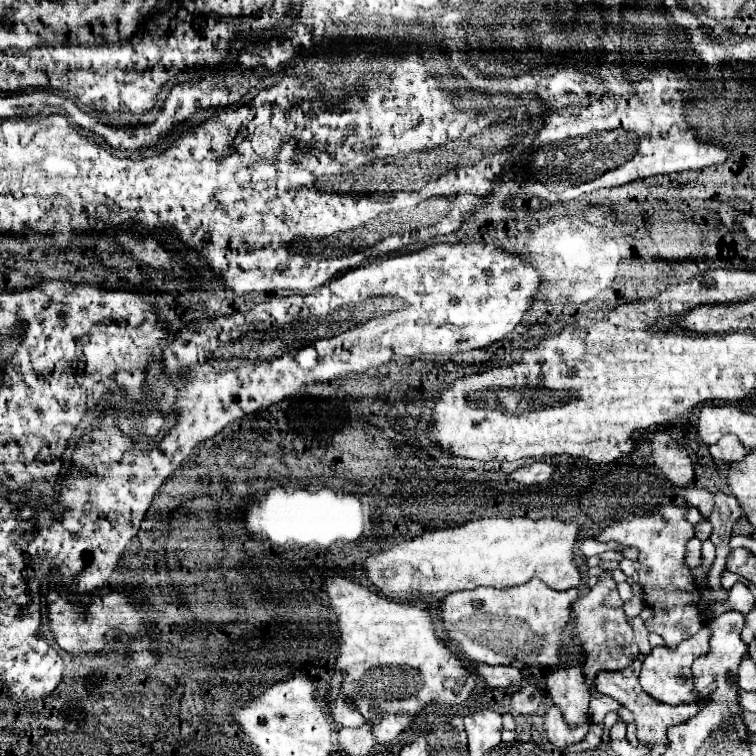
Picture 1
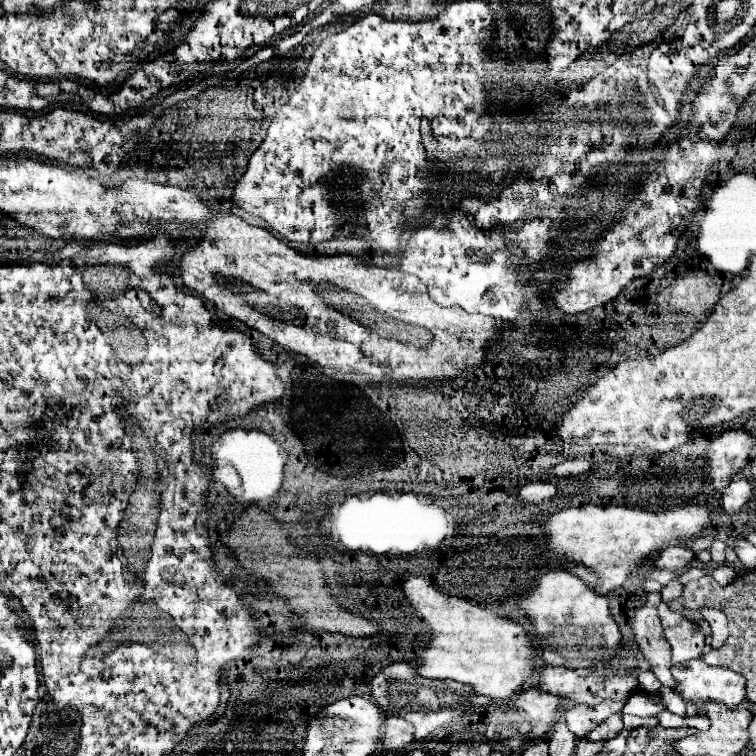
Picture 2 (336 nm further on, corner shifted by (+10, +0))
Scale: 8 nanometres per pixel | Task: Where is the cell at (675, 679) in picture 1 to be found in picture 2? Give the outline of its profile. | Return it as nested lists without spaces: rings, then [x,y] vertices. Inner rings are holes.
[[[688,660],[684,664],[674,664],[670,672],[676,678],[674,692],[686,702],[716,700],[734,708],[746,698],[746,680],[728,668],[708,666],[702,660]]]

